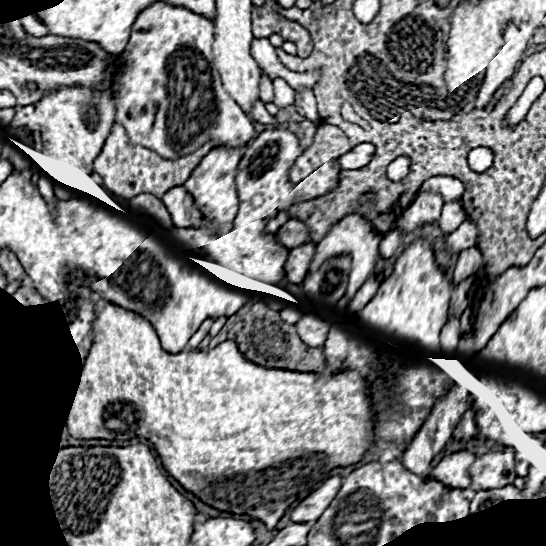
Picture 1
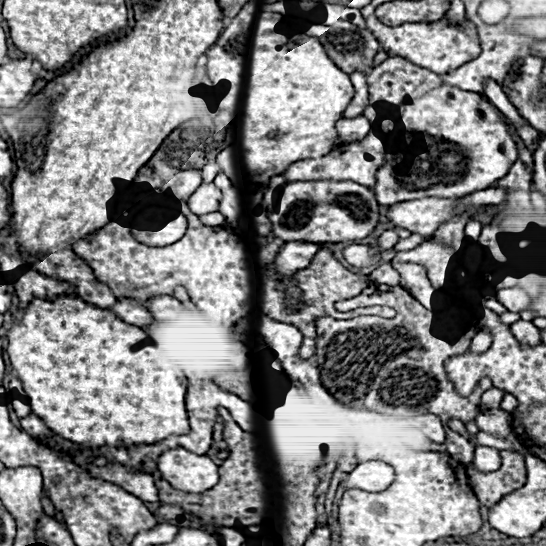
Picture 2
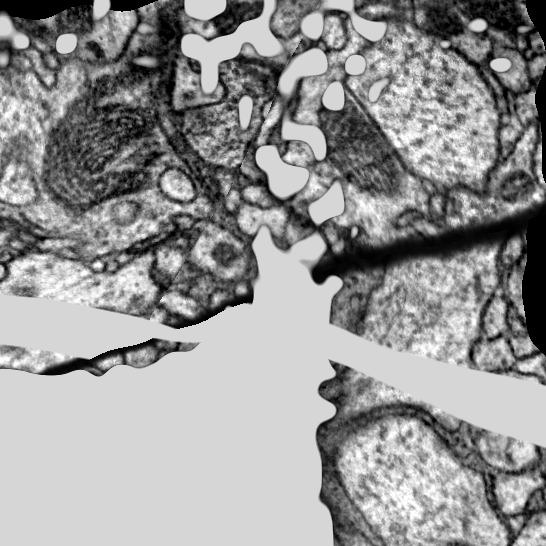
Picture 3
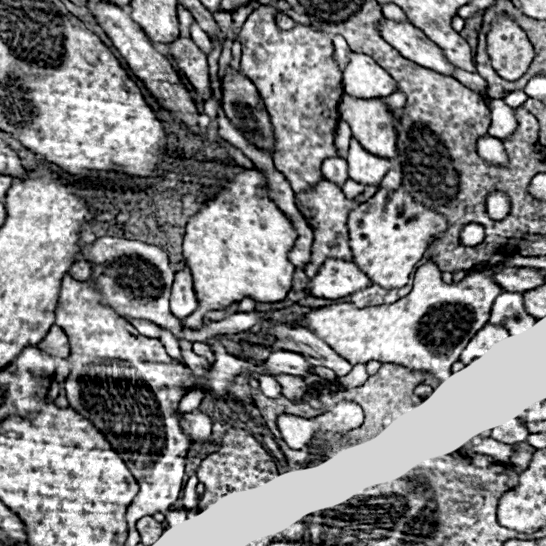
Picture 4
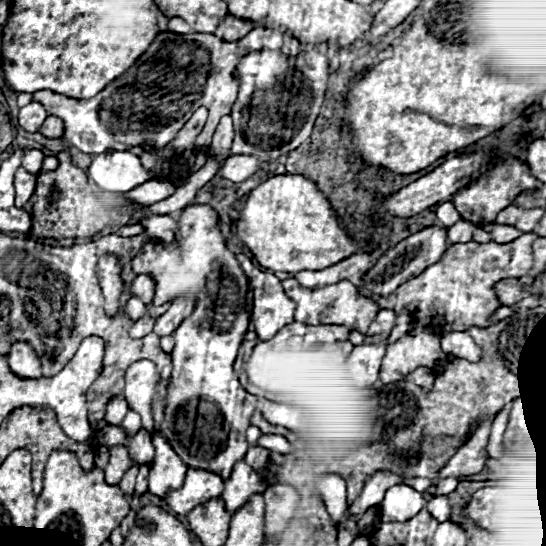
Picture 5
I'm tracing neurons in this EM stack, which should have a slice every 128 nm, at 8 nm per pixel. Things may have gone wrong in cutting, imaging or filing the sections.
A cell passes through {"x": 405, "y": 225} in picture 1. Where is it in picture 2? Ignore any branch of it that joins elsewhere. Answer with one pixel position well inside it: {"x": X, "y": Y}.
{"x": 430, "y": 502}

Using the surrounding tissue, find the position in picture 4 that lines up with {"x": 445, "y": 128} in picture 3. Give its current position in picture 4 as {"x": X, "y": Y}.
{"x": 44, "y": 450}

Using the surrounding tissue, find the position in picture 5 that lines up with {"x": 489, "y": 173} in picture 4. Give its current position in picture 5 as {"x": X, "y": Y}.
{"x": 356, "y": 481}

